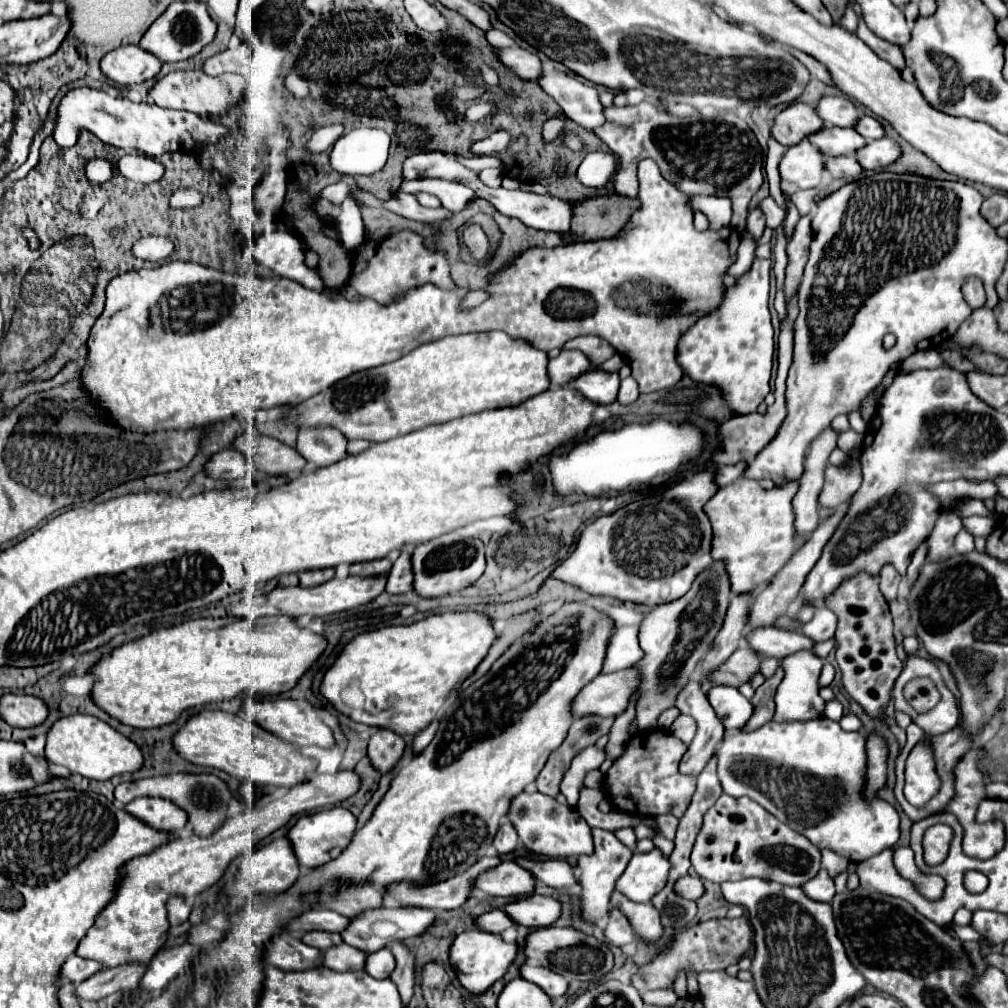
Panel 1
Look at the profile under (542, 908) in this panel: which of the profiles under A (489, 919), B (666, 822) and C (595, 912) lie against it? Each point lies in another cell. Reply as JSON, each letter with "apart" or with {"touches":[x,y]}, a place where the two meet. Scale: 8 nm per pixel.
{"A":{"touches":[509,916]},"B":"apart","C":"apart"}

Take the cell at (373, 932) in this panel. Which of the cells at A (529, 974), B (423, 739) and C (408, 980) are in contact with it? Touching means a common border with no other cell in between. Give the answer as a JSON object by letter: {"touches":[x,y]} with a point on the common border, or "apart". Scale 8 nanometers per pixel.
{"A":"apart","B":"apart","C":{"touches":[395,939]}}

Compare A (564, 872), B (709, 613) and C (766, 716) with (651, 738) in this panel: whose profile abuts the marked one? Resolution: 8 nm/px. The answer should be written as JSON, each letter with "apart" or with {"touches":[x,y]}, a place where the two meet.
{"A":"apart","B":{"touches":[648,729]},"C":"apart"}

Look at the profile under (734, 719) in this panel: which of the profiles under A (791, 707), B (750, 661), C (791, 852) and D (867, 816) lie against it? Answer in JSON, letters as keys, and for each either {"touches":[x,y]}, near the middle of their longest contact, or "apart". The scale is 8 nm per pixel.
{"A":"apart","B":{"touches":[727,685]},"C":"apart","D":{"touches":[733,730]}}

